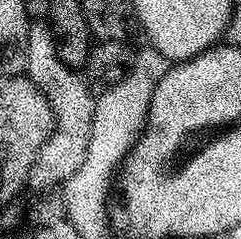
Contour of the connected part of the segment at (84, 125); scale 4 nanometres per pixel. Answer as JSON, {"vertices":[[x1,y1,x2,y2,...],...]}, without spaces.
{"vertices":[[33,20,29,24,29,35,25,41,24,73,41,89,47,104,51,104,53,113,53,131,51,136,35,156,35,164,29,173,28,185,34,186,37,192,49,192,52,186,60,187,68,178,75,176,79,164,83,164,83,156,87,156,87,140,91,140,91,116,95,116,95,94,88,81,78,71,67,68,57,55,57,45,53,39,53,27,45,20]]}

